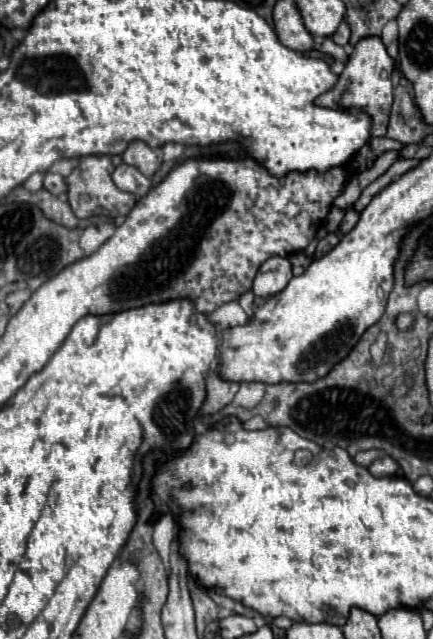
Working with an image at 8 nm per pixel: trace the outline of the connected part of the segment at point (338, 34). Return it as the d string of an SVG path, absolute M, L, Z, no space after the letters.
M342 20L340 26L336 28L336 32L332 34L332 40L334 40L336 44L340 44L340 46L346 46L346 44L348 44L348 38L350 38L350 28L348 28L348 22Z

